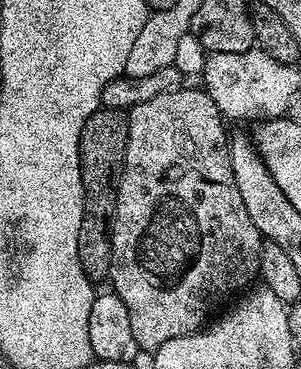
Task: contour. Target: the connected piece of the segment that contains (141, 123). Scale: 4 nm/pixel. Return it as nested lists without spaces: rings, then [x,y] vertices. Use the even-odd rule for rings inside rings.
[[[166,88],[166,90],[164,90],[164,91],[163,91],[163,93],[161,93],[161,94],[160,94],[160,95],[159,95],[159,96],[155,96],[155,100],[143,100],[143,104],[135,104],[135,105],[134,105],[134,106],[133,106],[133,107],[132,107],[132,108],[131,108],[131,109],[130,109],[130,110],[129,110],[129,111],[128,111],[128,116],[129,116],[129,139],[128,139],[128,140],[127,140],[127,148],[126,148],[126,149],[125,149],[125,167],[124,167],[124,168],[123,168],[123,176],[122,176],[122,177],[121,177],[121,183],[120,183],[120,184],[119,184],[119,188],[118,188],[118,189],[117,189],[117,207],[116,207],[116,208],[115,208],[115,212],[114,212],[114,213],[113,213],[113,217],[112,217],[112,219],[111,219],[111,268],[110,268],[110,269],[109,269],[109,277],[108,277],[108,281],[109,281],[109,282],[110,282],[110,283],[112,283],[112,282],[113,282],[113,286],[111,286],[111,290],[112,290],[112,293],[114,293],[114,294],[117,294],[117,295],[118,295],[118,296],[119,296],[119,300],[123,300],[123,305],[125,305],[125,307],[127,307],[127,316],[131,316],[131,333],[132,333],[132,334],[133,334],[133,335],[134,335],[134,336],[135,336],[135,344],[136,344],[136,345],[137,345],[137,349],[138,349],[138,350],[149,350],[149,351],[154,351],[154,350],[157,350],[157,349],[158,349],[158,348],[160,348],[160,347],[161,347],[161,346],[162,346],[162,345],[163,345],[163,344],[167,344],[167,340],[175,340],[175,339],[176,339],[176,338],[178,338],[178,337],[179,337],[179,336],[187,336],[187,335],[188,335],[188,334],[193,334],[193,333],[194,333],[194,332],[195,332],[195,331],[196,331],[196,330],[199,330],[199,329],[202,329],[202,327],[204,327],[204,326],[205,326],[205,325],[206,325],[206,322],[207,322],[207,319],[208,319],[208,318],[209,318],[209,317],[210,317],[210,315],[209,315],[209,316],[208,316],[208,314],[209,314],[209,313],[211,313],[211,312],[212,312],[212,310],[213,310],[213,309],[215,309],[215,308],[216,308],[216,306],[217,306],[217,305],[219,305],[219,304],[220,304],[220,302],[221,302],[221,301],[223,301],[223,300],[224,300],[224,298],[225,298],[225,297],[227,297],[227,296],[228,296],[228,294],[233,294],[233,293],[235,293],[235,292],[236,292],[236,290],[241,290],[241,289],[242,289],[242,290],[241,290],[241,291],[244,291],[244,290],[245,290],[245,289],[246,289],[246,287],[245,287],[245,288],[244,288],[244,286],[245,286],[245,285],[247,285],[247,284],[248,284],[248,282],[249,282],[249,281],[251,281],[251,280],[252,280],[252,278],[254,278],[254,279],[256,279],[256,278],[257,278],[257,277],[258,277],[258,272],[257,272],[257,269],[258,269],[258,268],[259,268],[259,256],[260,256],[260,255],[261,255],[261,247],[262,247],[262,245],[263,245],[263,237],[262,237],[262,236],[261,236],[261,234],[260,234],[260,233],[259,233],[259,231],[257,231],[257,230],[256,230],[256,226],[255,226],[255,224],[253,224],[253,223],[252,223],[252,222],[251,222],[251,218],[250,218],[250,216],[247,216],[247,207],[245,207],[245,205],[243,205],[243,196],[239,196],[239,187],[238,187],[238,186],[237,186],[237,185],[236,185],[236,184],[235,184],[235,172],[231,172],[231,156],[230,156],[230,155],[229,155],[229,140],[230,140],[230,135],[229,135],[229,134],[228,134],[228,133],[226,133],[226,134],[225,134],[225,125],[227,125],[227,122],[226,122],[226,119],[225,119],[225,118],[224,118],[224,117],[223,117],[223,116],[222,116],[222,115],[221,115],[221,113],[220,113],[220,112],[219,112],[219,108],[218,108],[218,107],[217,107],[217,105],[216,105],[216,104],[215,104],[215,100],[211,100],[211,96],[210,96],[210,95],[209,95],[209,94],[206,94],[206,93],[205,93],[205,91],[204,91],[204,89],[201,89],[201,88],[197,88],[197,90],[185,90],[185,89],[186,89],[186,88]],[[159,206],[163,206],[163,212],[165,212],[165,206],[167,206],[167,214],[153,214],[153,212],[155,212],[155,210],[159,210]]]

